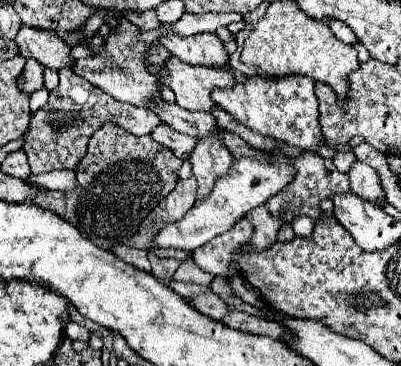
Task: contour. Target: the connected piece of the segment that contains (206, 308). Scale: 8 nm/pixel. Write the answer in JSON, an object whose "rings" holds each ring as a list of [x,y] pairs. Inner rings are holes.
{"rings":[[[214,292],[200,294],[198,298],[190,300],[190,304],[192,304],[198,312],[202,312],[202,314],[214,318],[214,320],[222,320],[222,318],[228,314],[226,304],[224,304],[224,302],[222,302]]]}

